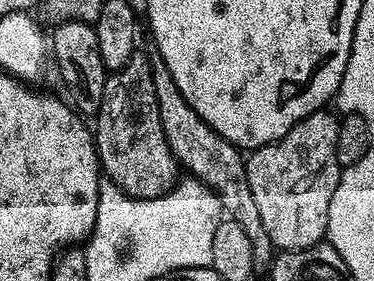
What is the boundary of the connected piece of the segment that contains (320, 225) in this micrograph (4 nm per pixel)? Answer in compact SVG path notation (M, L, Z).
M321 109L310 113L281 139L257 147L247 156L248 184L258 205L258 217L266 225L273 248L280 251L313 247L328 234L330 201L342 170L336 156L338 119L330 112Z

